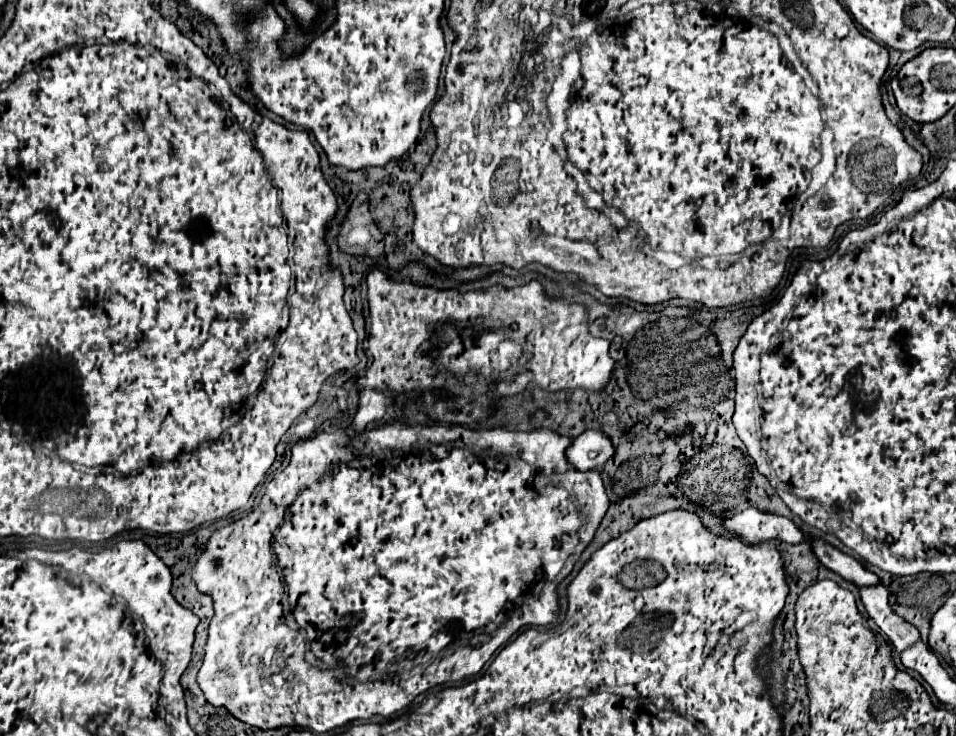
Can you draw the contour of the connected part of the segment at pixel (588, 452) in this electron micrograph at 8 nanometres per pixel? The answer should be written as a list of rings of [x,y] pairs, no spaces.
[[[588,429],[580,437],[576,437],[574,443],[566,451],[568,461],[576,469],[582,469],[582,471],[602,467],[612,455],[614,455],[614,445],[610,437],[594,429]]]

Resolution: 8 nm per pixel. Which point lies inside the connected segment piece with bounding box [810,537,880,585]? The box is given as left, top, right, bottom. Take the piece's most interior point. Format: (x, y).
(846, 566)

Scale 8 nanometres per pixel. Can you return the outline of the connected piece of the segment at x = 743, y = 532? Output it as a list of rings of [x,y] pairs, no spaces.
[[[746,509],[724,521],[728,531],[750,543],[762,543],[768,539],[782,539],[786,543],[802,543],[804,533],[786,517],[764,513],[758,509]]]

